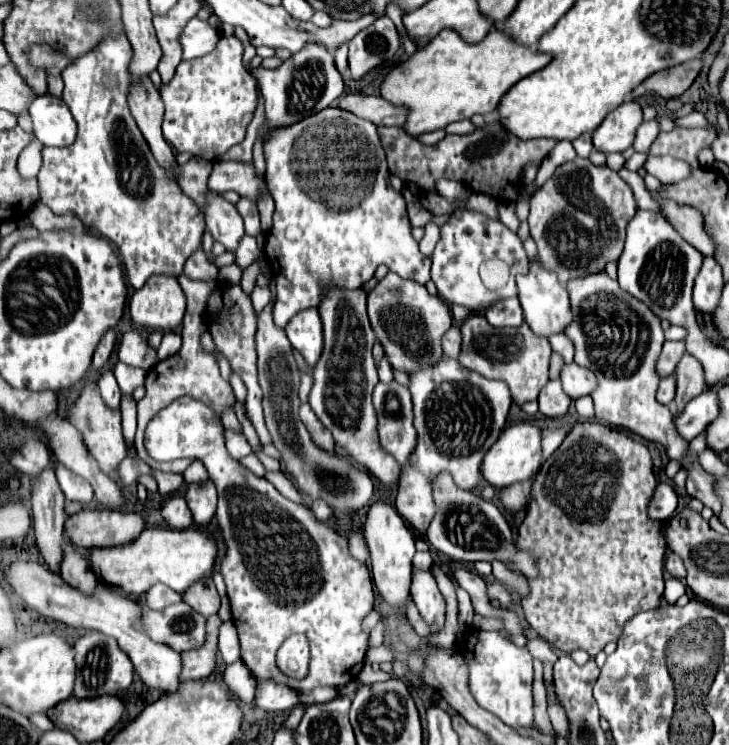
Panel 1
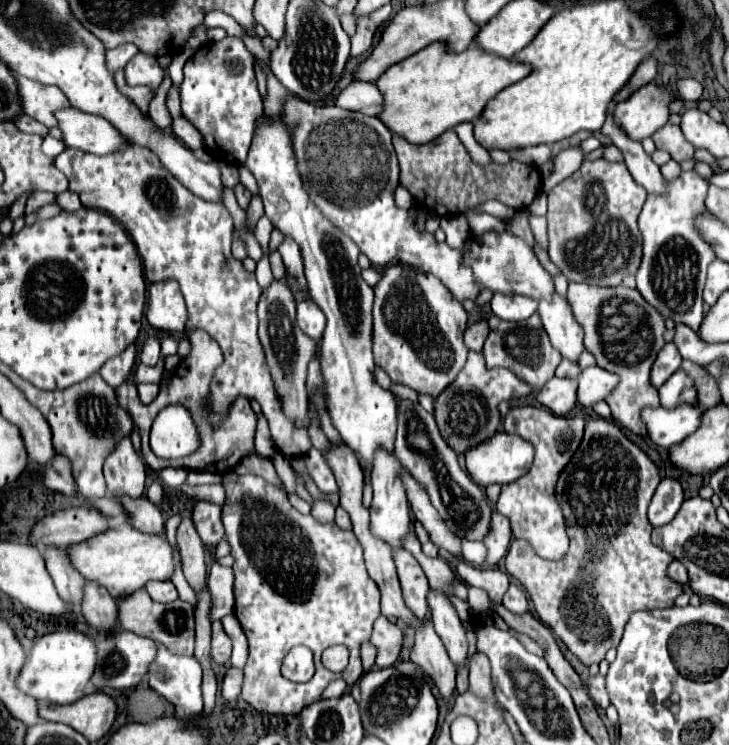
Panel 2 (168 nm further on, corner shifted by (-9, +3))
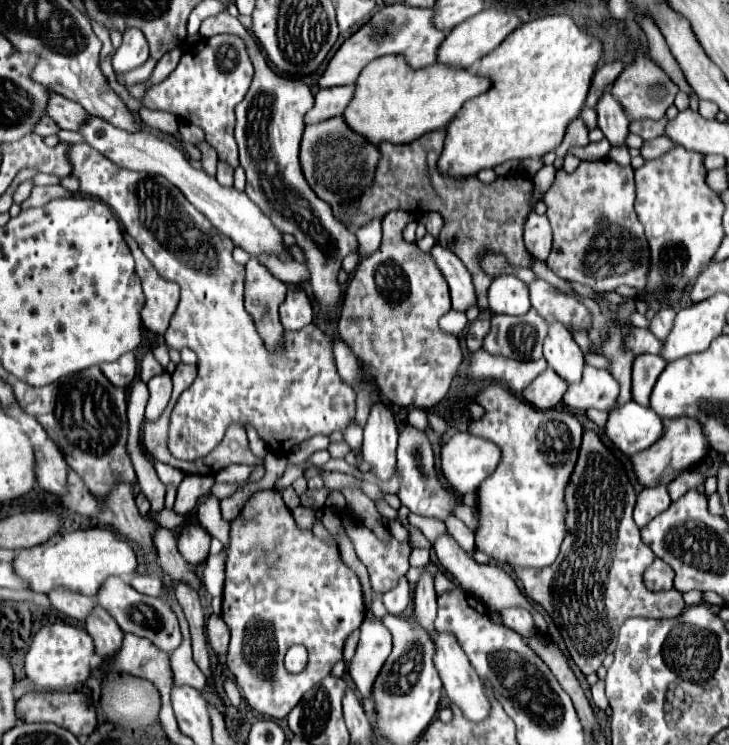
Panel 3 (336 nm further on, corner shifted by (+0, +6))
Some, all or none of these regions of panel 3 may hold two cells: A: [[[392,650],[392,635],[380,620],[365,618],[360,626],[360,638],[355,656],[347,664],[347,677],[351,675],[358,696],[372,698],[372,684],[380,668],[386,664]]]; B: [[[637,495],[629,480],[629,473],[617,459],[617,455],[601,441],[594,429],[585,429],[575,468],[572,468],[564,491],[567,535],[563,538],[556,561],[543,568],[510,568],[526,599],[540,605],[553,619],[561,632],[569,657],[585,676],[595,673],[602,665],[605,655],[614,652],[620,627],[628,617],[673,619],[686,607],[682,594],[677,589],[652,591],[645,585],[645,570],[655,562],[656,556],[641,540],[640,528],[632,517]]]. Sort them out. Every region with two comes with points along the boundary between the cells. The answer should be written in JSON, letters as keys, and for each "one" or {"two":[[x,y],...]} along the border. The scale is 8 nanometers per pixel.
{"A":"one","B":"one"}

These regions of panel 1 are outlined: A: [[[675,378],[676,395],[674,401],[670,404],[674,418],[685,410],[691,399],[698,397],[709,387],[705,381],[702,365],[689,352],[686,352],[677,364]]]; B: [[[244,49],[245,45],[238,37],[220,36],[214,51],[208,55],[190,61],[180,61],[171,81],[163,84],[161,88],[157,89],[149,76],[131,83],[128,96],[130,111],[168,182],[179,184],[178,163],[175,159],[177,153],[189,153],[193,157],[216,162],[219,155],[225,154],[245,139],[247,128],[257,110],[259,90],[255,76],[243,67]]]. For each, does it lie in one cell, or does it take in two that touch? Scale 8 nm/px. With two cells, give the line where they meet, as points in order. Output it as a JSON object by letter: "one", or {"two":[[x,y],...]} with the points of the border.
{"A":"one","B":{"two":[[158,89],[163,103],[162,136],[176,153]]}}

